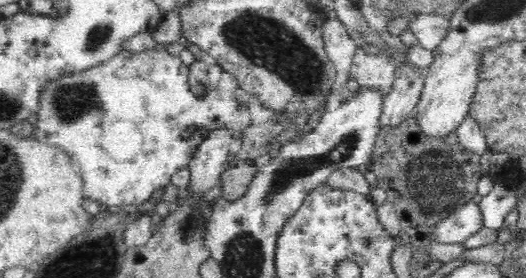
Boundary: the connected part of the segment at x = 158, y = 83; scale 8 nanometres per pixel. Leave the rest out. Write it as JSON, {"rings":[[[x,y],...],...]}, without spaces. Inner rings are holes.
{"rings":[[[121,49],[113,57],[113,59],[107,59],[103,63],[95,65],[85,71],[74,72],[69,74],[61,74],[57,79],[48,81],[39,92],[38,102],[39,107],[37,110],[37,123],[33,125],[32,139],[39,142],[48,143],[62,149],[69,157],[70,161],[77,168],[77,172],[80,174],[82,179],[82,196],[84,199],[91,199],[97,204],[107,206],[125,206],[135,205],[137,207],[145,208],[149,205],[149,199],[152,194],[161,189],[161,187],[167,187],[171,183],[171,176],[177,173],[180,169],[187,168],[189,162],[193,159],[194,153],[197,151],[198,145],[203,139],[200,131],[205,129],[207,131],[214,130],[221,126],[227,126],[233,130],[233,139],[235,142],[240,139],[241,132],[249,124],[254,123],[249,112],[247,103],[243,103],[243,107],[239,108],[239,100],[235,98],[233,91],[227,91],[220,88],[215,88],[211,93],[205,95],[197,95],[191,91],[188,74],[189,69],[180,57],[169,53],[167,49],[163,51],[157,51],[157,49],[148,49],[149,51],[127,51]]]}

